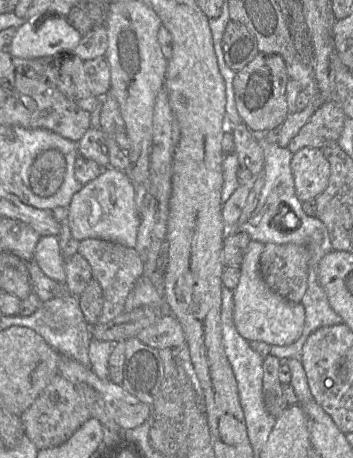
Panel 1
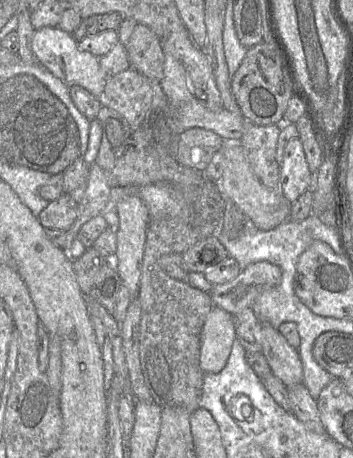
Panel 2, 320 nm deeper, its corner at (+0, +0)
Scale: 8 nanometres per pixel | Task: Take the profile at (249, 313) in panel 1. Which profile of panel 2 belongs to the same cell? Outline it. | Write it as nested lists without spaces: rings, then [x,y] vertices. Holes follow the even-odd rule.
[[[255,262],[242,269],[235,279],[212,285],[209,295],[215,306],[236,315],[246,308],[252,308],[263,292],[278,285],[281,275],[278,266],[269,262]]]

